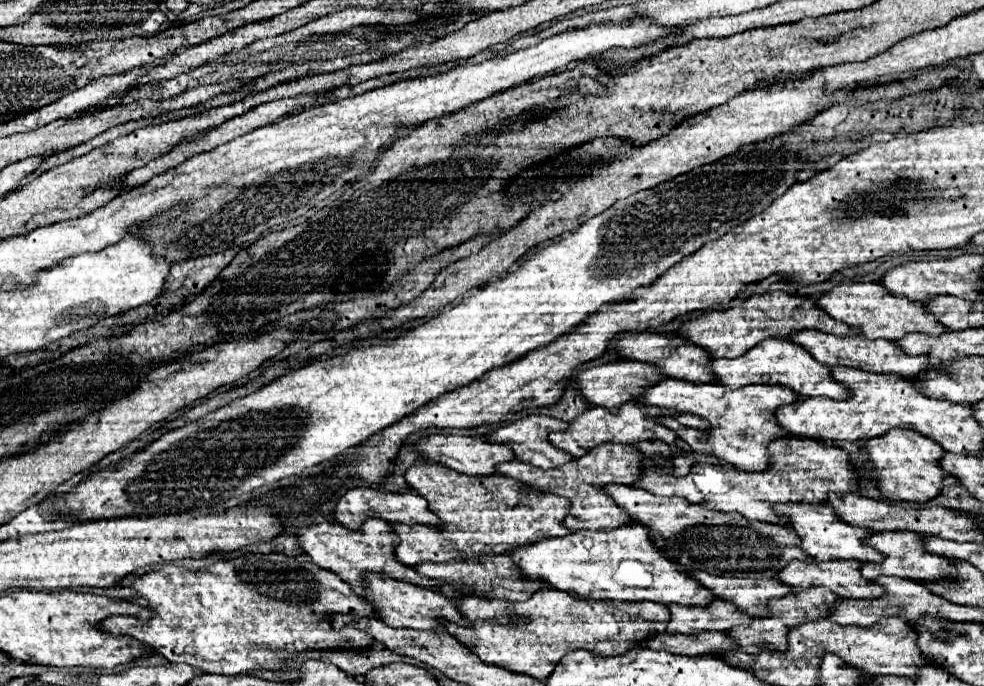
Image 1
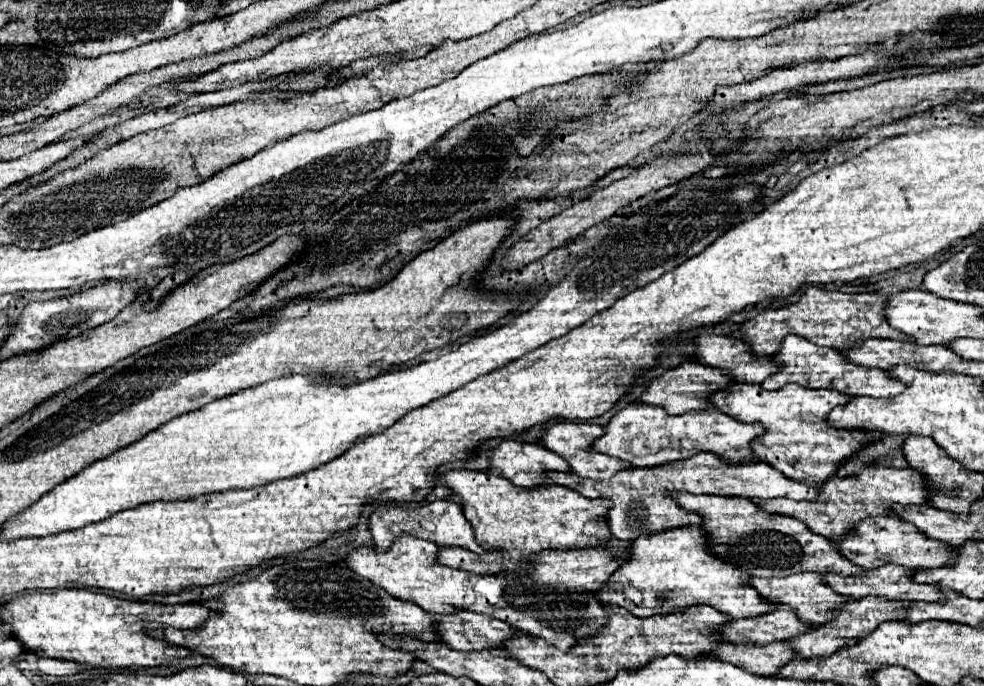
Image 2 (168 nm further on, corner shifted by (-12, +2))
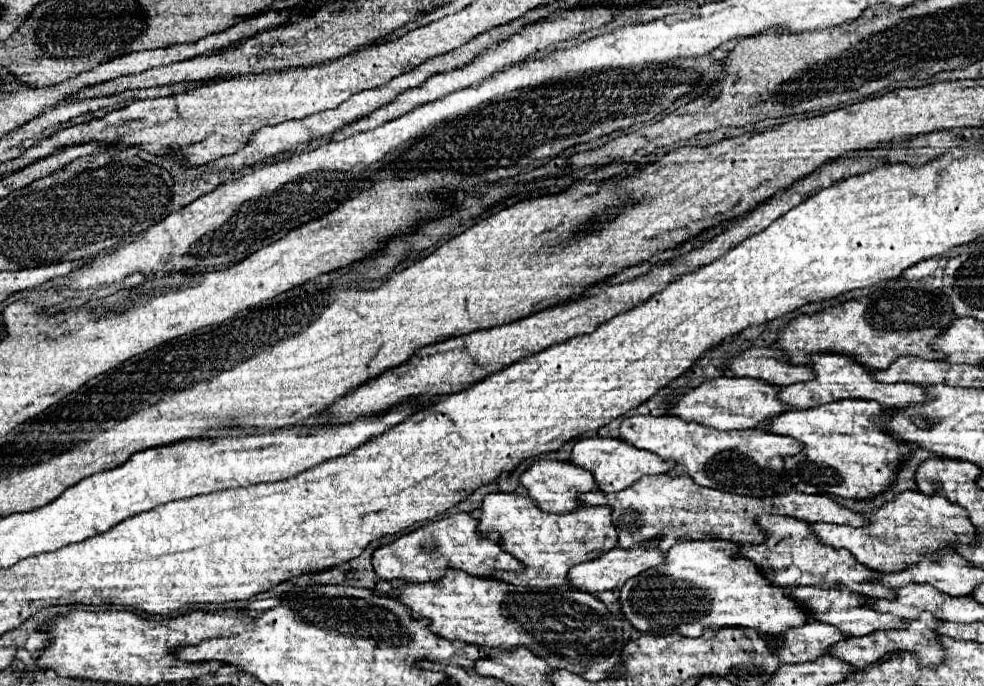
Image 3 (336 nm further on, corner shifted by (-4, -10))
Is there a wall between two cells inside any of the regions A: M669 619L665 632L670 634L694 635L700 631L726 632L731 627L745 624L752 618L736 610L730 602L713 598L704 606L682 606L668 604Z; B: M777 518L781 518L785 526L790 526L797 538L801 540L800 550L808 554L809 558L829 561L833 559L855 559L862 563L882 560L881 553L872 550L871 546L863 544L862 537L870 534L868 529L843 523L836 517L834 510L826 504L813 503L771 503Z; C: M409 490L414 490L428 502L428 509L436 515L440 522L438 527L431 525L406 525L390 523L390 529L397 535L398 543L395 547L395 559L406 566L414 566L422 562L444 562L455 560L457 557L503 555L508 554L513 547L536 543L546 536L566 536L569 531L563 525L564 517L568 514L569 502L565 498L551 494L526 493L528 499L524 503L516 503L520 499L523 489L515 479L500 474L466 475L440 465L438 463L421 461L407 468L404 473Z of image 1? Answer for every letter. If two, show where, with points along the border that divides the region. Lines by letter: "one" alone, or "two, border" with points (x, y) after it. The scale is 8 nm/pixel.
A: one
B: one
C: one

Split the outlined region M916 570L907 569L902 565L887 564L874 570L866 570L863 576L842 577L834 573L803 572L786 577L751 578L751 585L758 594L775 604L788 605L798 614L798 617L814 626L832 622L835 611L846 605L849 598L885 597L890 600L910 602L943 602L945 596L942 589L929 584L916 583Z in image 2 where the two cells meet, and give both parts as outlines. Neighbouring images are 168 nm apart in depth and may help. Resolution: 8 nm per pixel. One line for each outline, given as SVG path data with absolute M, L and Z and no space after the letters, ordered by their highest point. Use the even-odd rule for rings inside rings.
M887 564L878 569L866 570L866 574L863 576L842 577L834 573L827 573L825 574L825 580L826 584L836 593L857 600L869 596L910 602L943 602L945 600L941 588L929 584L916 583L915 573L916 570L907 569L902 565Z
M818 572L796 573L786 577L751 578L751 585L758 590L758 594L767 601L775 604L788 605L798 614L798 617L814 626L832 622L835 611L846 605L849 598L833 591L826 584L825 574Z

